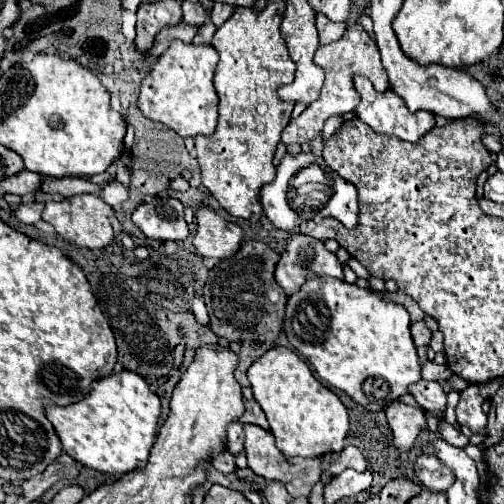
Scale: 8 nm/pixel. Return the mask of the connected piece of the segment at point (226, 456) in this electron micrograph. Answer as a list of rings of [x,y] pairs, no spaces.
[[[225,451],[223,455],[215,457],[215,459],[211,461],[211,465],[213,465],[217,471],[221,471],[221,473],[233,473],[233,471],[235,471],[235,457],[233,457],[229,451]]]

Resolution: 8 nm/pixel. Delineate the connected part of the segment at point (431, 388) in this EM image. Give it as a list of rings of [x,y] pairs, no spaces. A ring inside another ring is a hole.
[[[419,381],[419,385],[411,385],[411,395],[421,405],[421,409],[441,413],[447,409],[447,393],[439,381]]]

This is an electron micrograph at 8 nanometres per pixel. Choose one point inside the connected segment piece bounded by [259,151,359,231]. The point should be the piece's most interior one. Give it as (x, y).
(286, 207)

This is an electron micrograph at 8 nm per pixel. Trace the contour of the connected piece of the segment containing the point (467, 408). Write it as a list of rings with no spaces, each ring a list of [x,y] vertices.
[[[469,385],[461,391],[461,399],[457,403],[457,421],[467,425],[471,433],[483,433],[487,425],[487,415],[481,409],[483,397],[479,393],[479,385]]]

